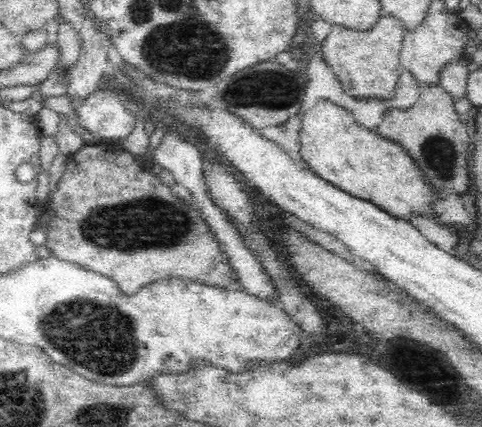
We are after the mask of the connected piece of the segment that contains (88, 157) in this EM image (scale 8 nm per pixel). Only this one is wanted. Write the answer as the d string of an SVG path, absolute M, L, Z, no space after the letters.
M108 143L94 146L85 145L81 150L78 150L78 153L69 155L67 158L68 162L66 164L66 169L59 178L56 190L47 201L50 220L43 226L47 235L44 244L46 244L46 248L50 249L52 257L62 261L72 262L81 268L93 270L98 274L102 274L112 279L116 285L120 287L120 290L127 295L138 294L144 286L148 286L148 284L152 284L152 282L156 282L156 280L164 280L172 277L190 278L210 286L219 287L224 287L226 284L238 280L236 273L234 273L234 269L232 269L233 267L229 264L229 257L222 251L222 247L218 245L216 235L212 233L212 229L210 229L208 223L202 220L202 215L200 215L200 211L198 211L198 206L193 202L190 204L186 203L186 201L178 198L178 196L174 196L174 194L172 194L172 188L165 186L157 174L152 173L150 169L142 166L142 164L136 160L135 155Z

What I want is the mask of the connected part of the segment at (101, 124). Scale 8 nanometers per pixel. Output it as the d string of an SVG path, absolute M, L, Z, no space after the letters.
M98 89L88 98L72 100L76 115L86 122L86 131L98 130L108 141L126 139L134 130L137 116L121 103L116 91Z

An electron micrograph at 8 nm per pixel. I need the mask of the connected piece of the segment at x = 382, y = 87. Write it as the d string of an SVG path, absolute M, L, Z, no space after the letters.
M381 16L370 30L350 30L350 27L342 28L340 25L332 25L331 28L332 32L321 42L321 51L344 90L358 98L376 97L380 101L392 98L403 73L399 59L406 33L403 22L391 16Z

